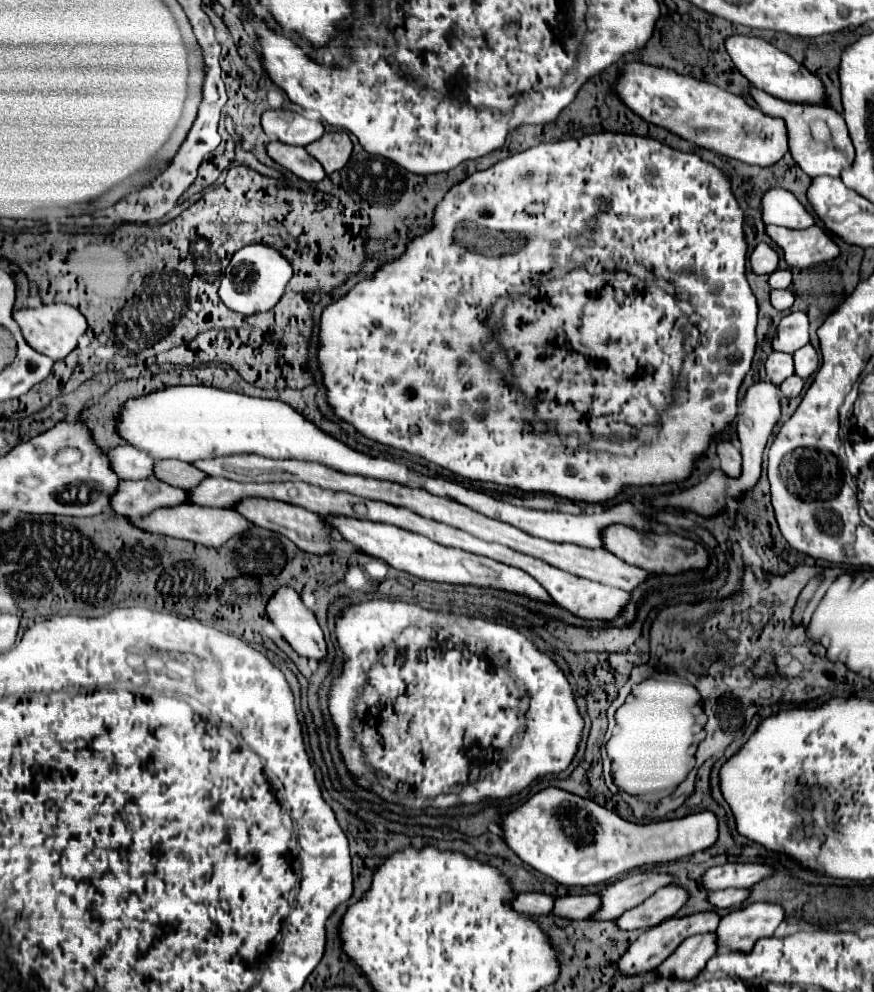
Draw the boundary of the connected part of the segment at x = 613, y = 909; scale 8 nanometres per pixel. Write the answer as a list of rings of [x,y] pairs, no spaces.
[[[645,870],[639,874],[627,876],[599,892],[603,904],[601,904],[601,910],[593,918],[595,920],[615,920],[619,918],[619,914],[639,906],[639,902],[645,902],[645,898],[649,898],[651,894],[655,894],[655,890],[667,884],[675,884],[673,874]]]

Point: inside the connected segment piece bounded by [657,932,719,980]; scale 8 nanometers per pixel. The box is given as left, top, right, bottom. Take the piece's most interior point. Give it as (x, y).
(687, 961)

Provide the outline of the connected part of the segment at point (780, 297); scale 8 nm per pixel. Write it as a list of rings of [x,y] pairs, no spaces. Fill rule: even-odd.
[[[771,290],[771,304],[777,310],[789,310],[795,302],[795,294],[791,290]]]

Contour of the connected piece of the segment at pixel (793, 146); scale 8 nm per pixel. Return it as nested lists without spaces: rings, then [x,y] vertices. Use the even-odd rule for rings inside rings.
[[[751,88],[751,96],[755,98],[757,106],[769,114],[769,116],[777,116],[777,118],[785,118],[787,124],[787,132],[789,132],[789,152],[793,156],[793,160],[797,162],[797,166],[811,178],[817,176],[841,176],[841,172],[845,168],[849,168],[855,160],[855,150],[845,126],[845,120],[841,114],[837,114],[833,108],[825,108],[825,106],[805,106],[805,104],[791,104],[785,100],[779,100],[763,90]],[[813,120],[823,120],[827,122],[829,130],[831,130],[831,144],[827,142],[817,142],[811,134],[811,122]]]

